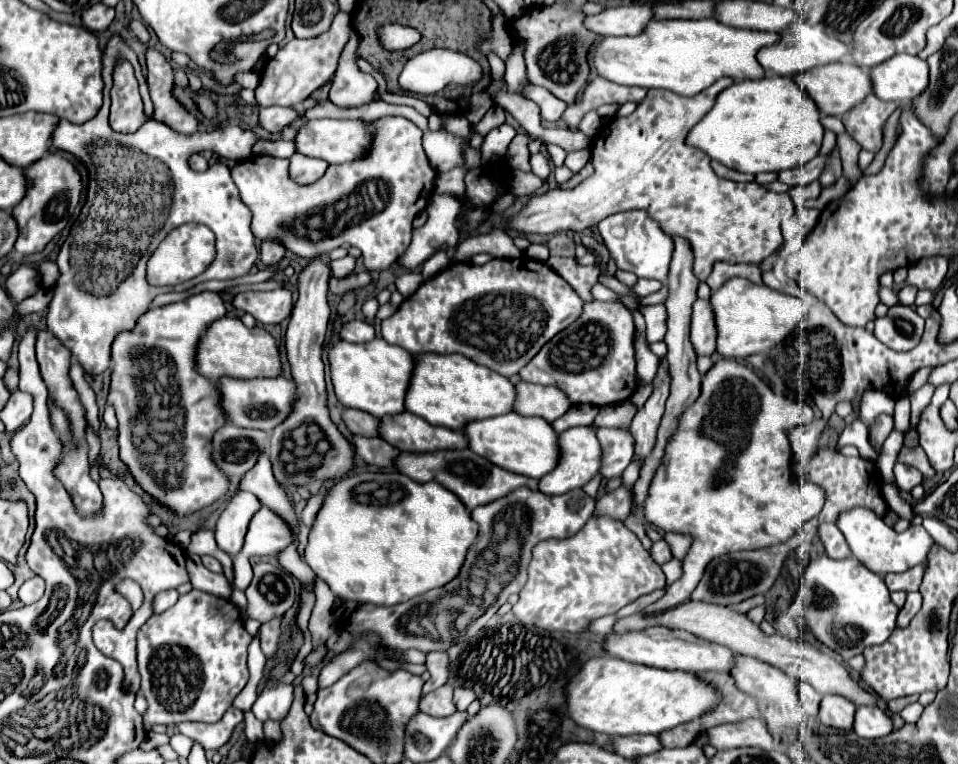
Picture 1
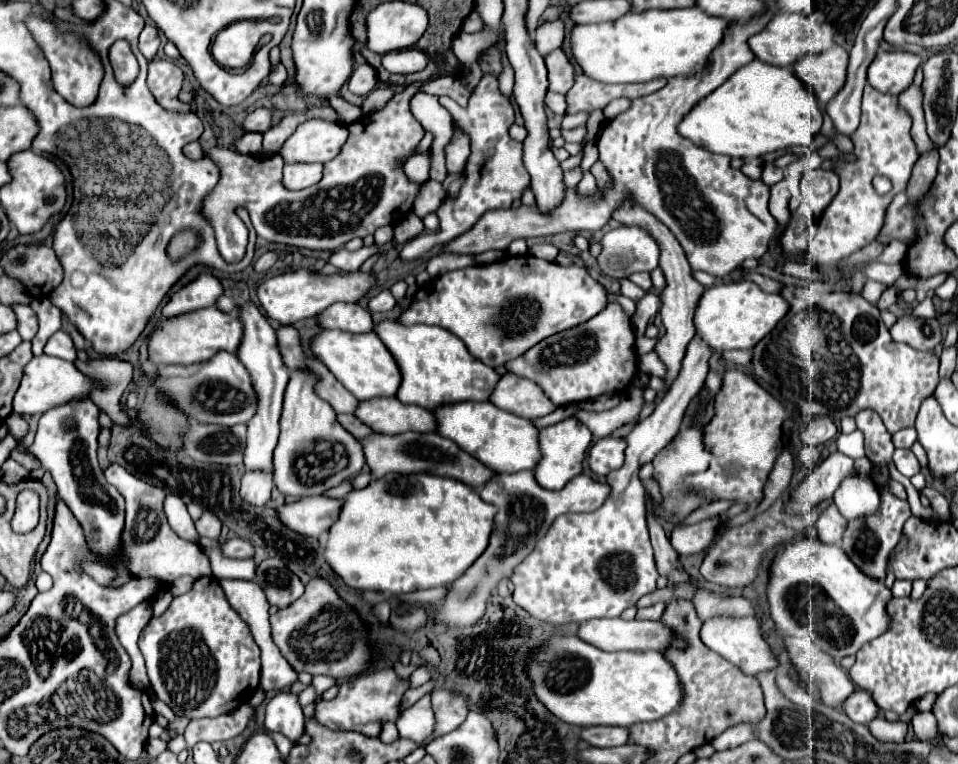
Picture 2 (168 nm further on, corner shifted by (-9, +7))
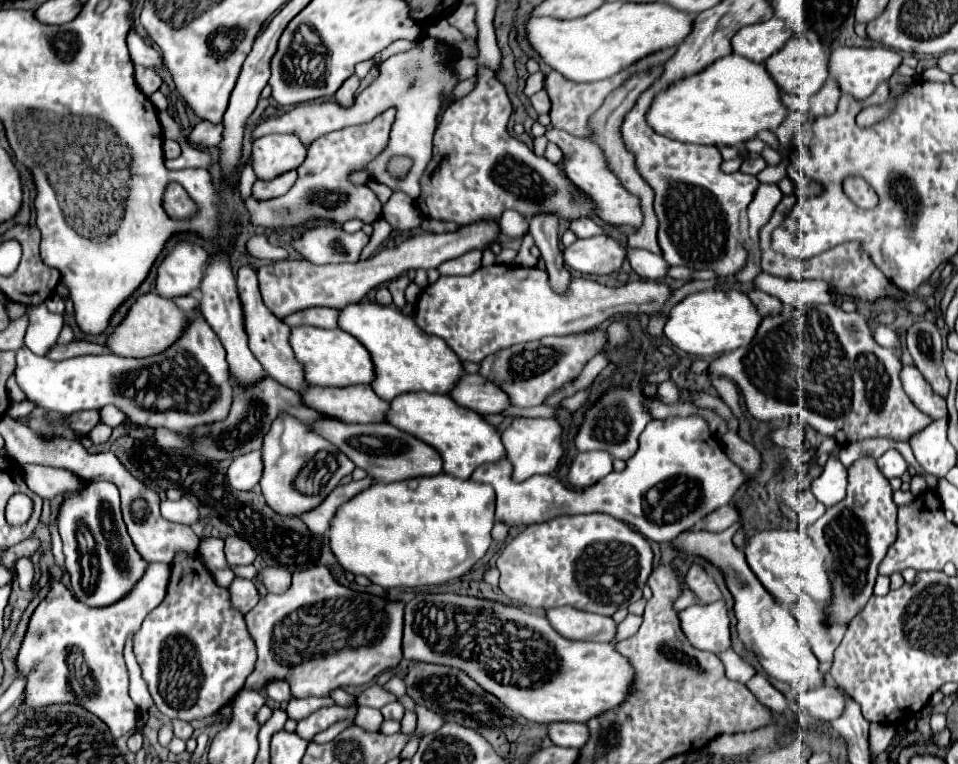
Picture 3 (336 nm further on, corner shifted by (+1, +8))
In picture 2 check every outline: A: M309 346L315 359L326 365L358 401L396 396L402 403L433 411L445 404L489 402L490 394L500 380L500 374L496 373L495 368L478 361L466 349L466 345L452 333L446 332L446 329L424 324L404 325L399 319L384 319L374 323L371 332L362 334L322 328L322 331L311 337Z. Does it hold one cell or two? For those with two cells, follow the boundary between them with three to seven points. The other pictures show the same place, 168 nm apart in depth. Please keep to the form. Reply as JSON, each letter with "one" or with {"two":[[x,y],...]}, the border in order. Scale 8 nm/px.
{"A":{"two":[[371,332],[379,338],[399,370],[401,378],[399,387],[395,392],[396,395]]}}

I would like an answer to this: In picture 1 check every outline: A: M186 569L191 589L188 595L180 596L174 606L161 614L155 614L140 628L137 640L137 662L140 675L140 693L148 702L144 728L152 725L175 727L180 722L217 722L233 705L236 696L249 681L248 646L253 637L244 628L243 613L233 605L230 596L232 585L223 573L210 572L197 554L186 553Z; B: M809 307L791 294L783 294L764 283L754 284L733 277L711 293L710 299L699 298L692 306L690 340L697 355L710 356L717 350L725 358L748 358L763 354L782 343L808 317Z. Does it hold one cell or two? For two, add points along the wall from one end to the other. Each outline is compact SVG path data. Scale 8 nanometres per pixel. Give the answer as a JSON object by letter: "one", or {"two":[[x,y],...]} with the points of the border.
{"A":{"two":[[193,589],[206,591],[229,599]]},"B":{"two":[[710,299],[709,306],[712,309],[715,322],[716,349]]}}

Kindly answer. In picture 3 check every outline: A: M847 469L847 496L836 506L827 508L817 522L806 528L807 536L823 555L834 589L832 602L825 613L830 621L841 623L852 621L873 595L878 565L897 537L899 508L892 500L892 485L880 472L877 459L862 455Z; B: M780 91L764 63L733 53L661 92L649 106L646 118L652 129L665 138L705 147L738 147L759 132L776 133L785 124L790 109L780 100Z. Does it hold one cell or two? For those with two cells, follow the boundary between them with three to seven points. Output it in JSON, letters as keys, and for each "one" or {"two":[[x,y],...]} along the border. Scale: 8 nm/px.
{"A":"one","B":"one"}

